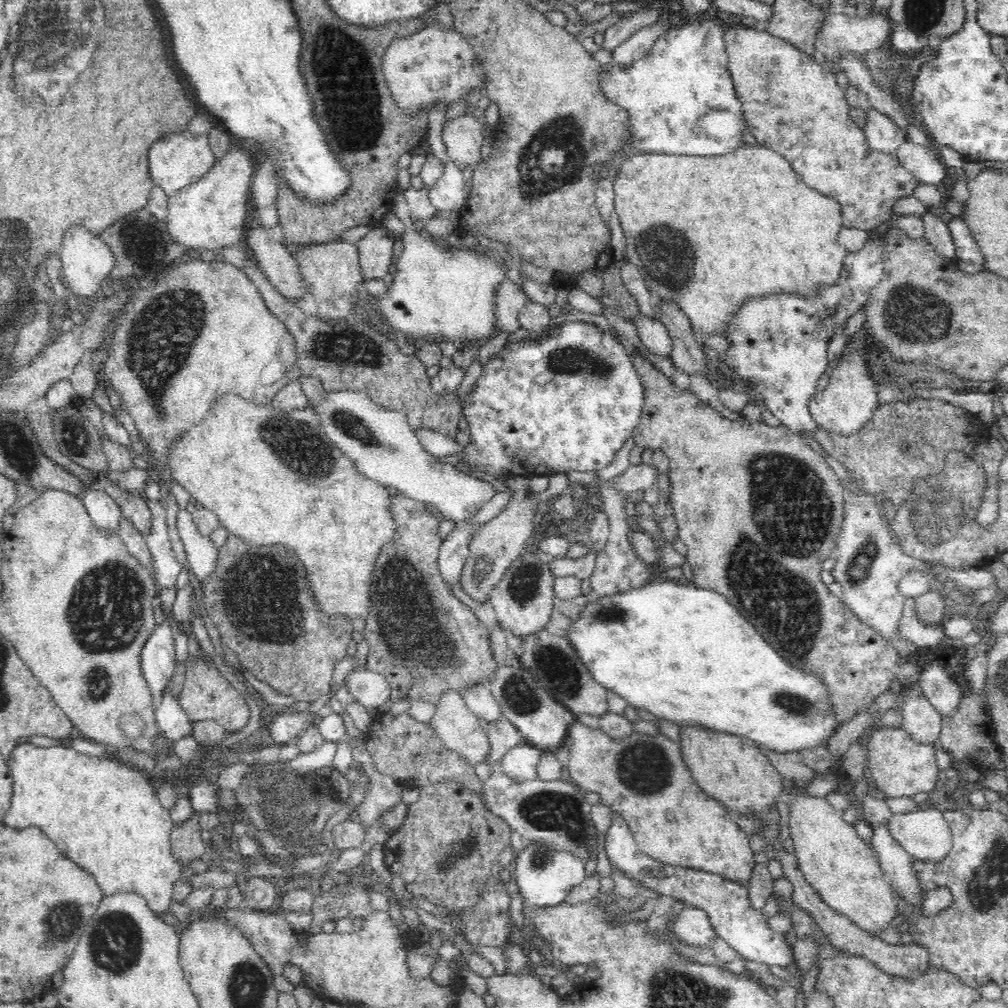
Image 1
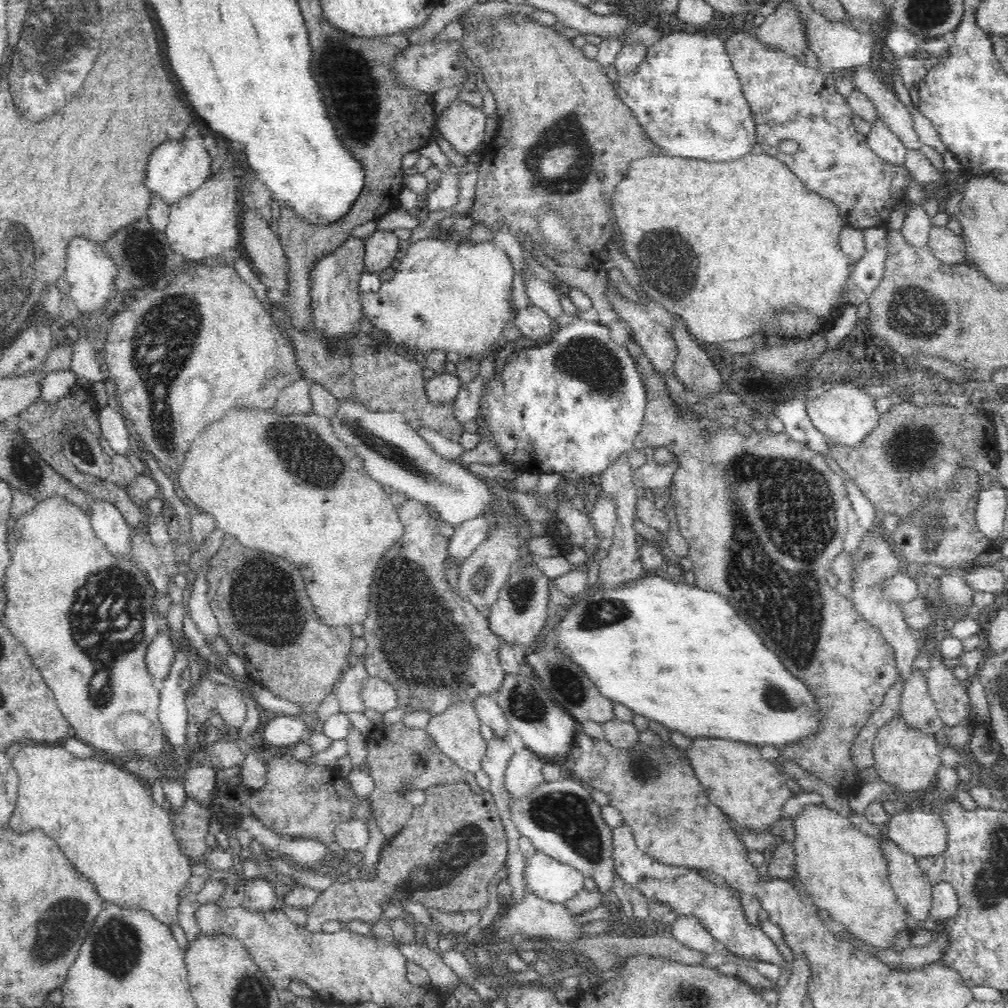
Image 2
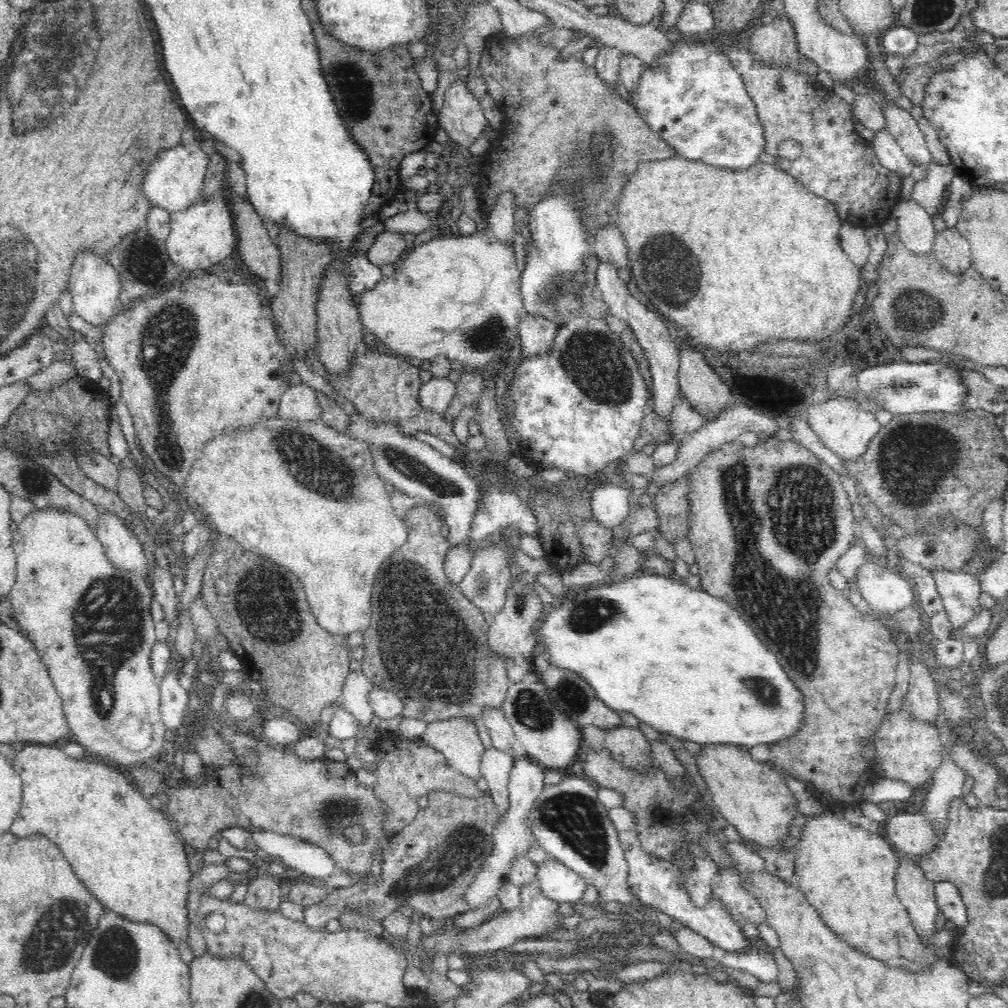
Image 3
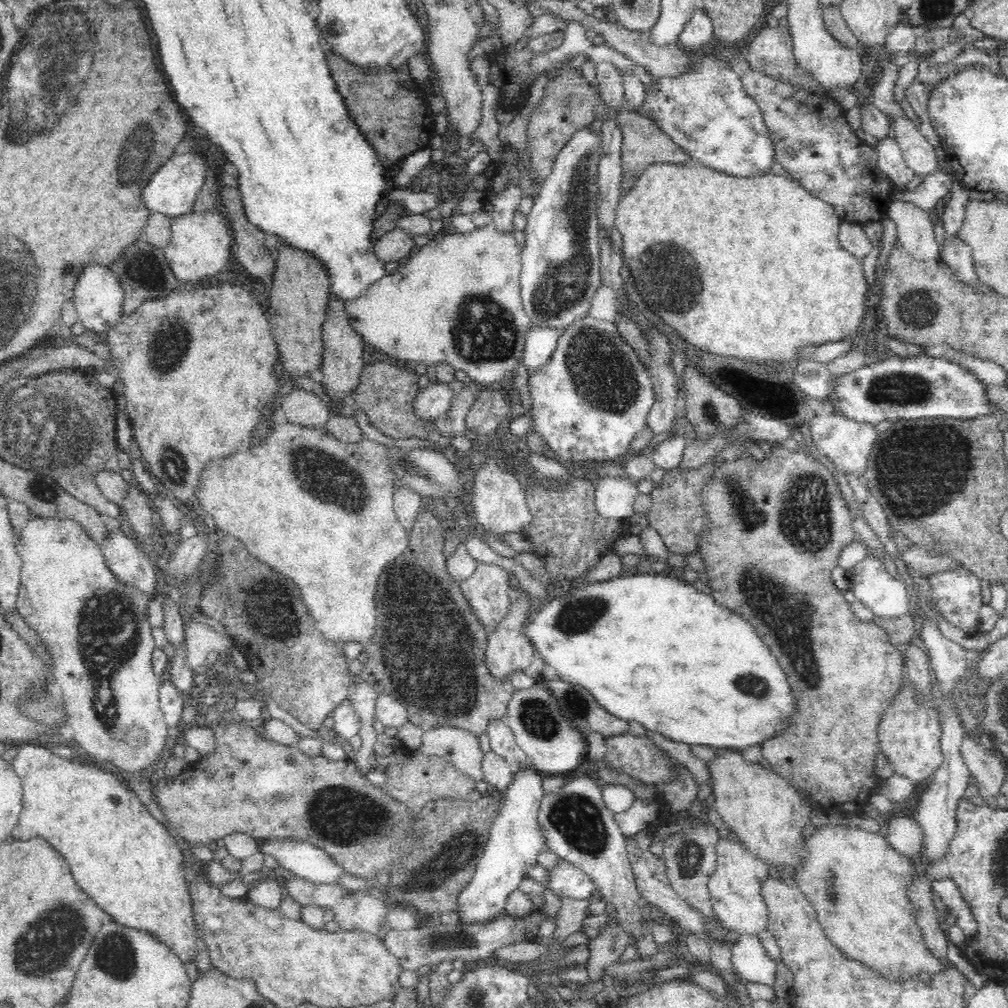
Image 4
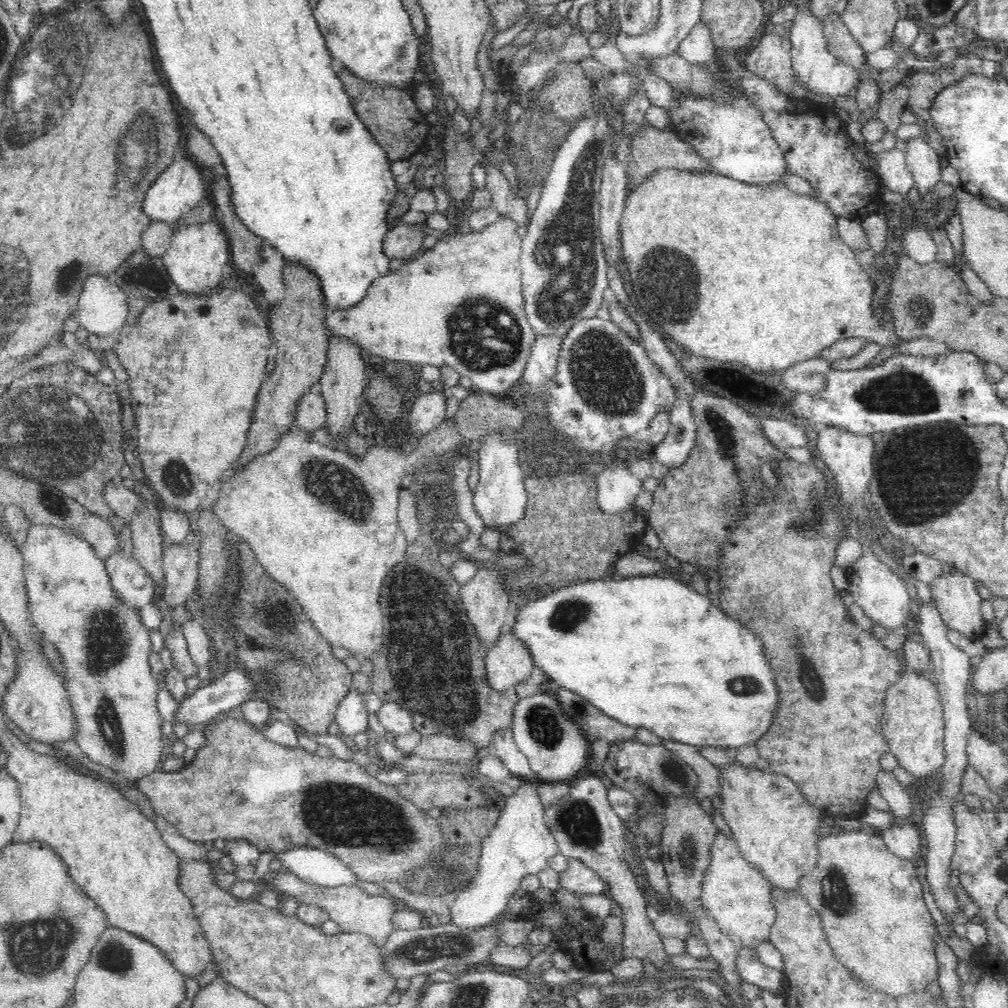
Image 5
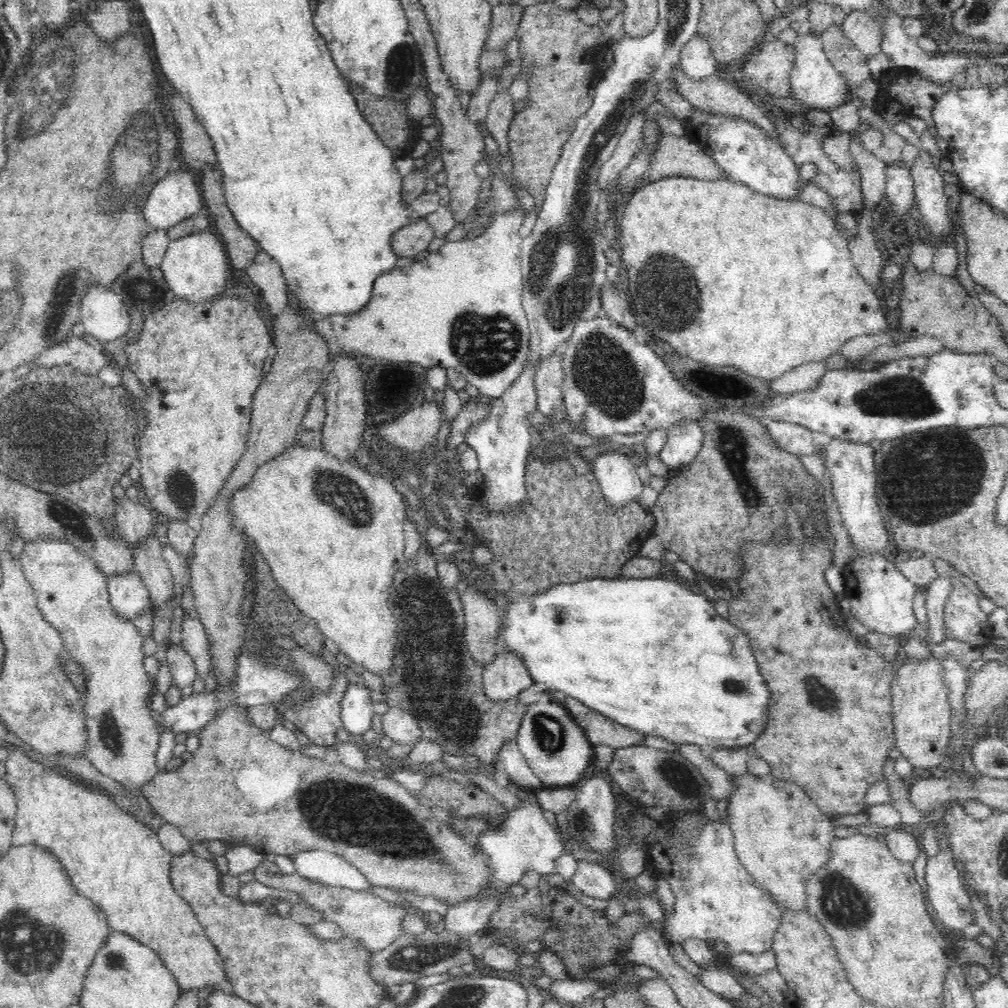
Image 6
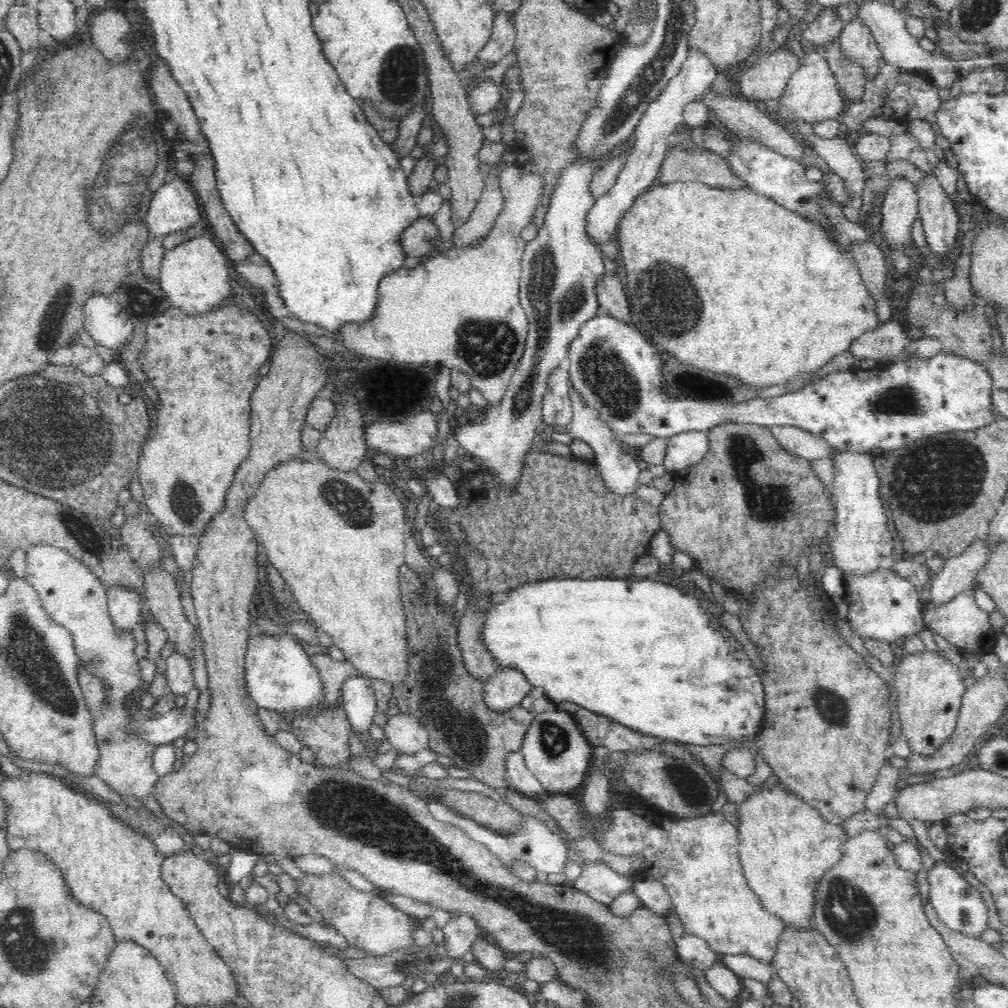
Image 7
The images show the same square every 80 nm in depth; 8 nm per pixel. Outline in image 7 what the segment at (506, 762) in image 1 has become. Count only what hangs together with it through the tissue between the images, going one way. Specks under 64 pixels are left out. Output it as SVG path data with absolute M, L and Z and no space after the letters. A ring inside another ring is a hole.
M460 814L454 818L453 824L464 830L464 832L469 832L470 837L476 840L476 842L487 845L510 869L512 860L528 862L536 871L546 872L546 874L560 874L566 868L568 858L564 842L560 839L560 836L556 836L542 821L535 817L524 819L522 823L523 827L521 828L522 832L518 832L518 834L489 834L488 832L484 832L483 827L471 818L462 817ZM453 913L447 925L442 927L444 951L450 961L458 963L468 951L476 938L482 935L476 919L470 915Z

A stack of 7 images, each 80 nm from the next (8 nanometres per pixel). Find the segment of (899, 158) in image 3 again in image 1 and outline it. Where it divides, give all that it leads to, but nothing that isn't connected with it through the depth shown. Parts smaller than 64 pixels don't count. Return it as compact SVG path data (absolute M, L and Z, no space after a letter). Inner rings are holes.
M872 109L867 116L868 124L864 131L869 146L882 154L894 154L898 157L898 152L907 140L907 136L894 125L893 120L883 116L881 112Z

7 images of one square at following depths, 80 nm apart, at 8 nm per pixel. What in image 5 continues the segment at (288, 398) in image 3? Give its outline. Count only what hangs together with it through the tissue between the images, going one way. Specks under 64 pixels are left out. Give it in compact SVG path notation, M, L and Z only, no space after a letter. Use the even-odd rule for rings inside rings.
M317 389L308 391L300 399L296 409L295 424L298 428L304 430L325 428L328 411L325 398Z

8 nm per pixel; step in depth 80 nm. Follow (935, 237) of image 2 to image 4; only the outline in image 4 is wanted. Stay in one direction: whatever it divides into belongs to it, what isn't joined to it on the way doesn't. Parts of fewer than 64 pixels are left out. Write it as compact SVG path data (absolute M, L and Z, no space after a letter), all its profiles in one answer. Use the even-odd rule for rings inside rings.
M946 234L946 239L943 249L940 248L940 259L953 270L960 282L974 289L979 287L982 282L977 275L970 246L958 237L953 239Z

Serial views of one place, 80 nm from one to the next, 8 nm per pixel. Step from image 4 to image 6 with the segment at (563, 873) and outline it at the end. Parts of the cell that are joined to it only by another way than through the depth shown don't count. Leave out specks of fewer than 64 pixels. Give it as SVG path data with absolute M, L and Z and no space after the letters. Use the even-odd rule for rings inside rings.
M578 861L578 869L571 877L574 885L582 894L598 900L610 900L618 890L622 878L614 871L598 862Z

